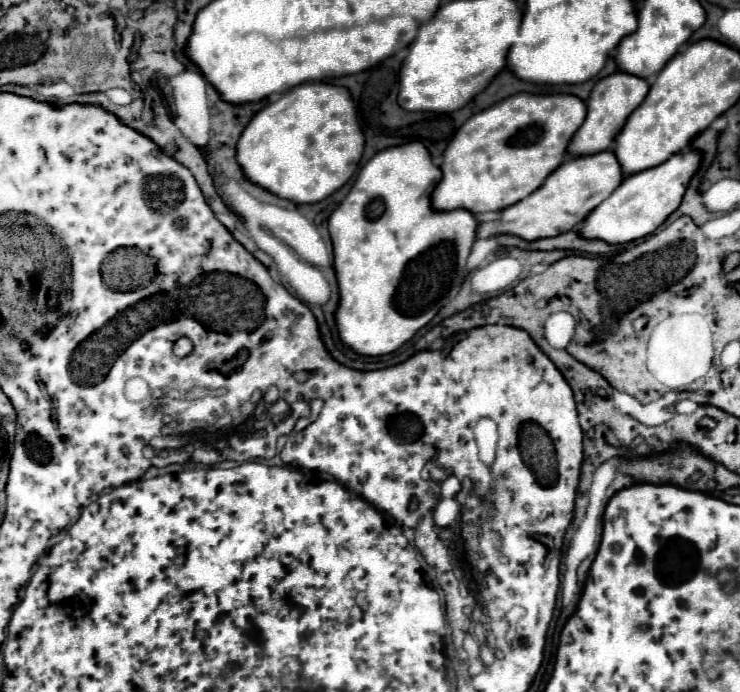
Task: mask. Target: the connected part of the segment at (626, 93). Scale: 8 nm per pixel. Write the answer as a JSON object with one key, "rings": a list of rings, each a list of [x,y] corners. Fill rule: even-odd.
{"rings":[[[615,72],[599,80],[589,94],[585,122],[573,134],[567,146],[567,154],[569,156],[589,156],[589,154],[607,150],[609,144],[613,144],[613,132],[617,132],[617,124],[621,124],[621,120],[625,120],[625,116],[629,116],[629,112],[633,112],[637,104],[641,104],[641,96],[645,96],[645,88],[649,88],[647,80],[633,80],[633,76],[621,76],[621,72]]]}

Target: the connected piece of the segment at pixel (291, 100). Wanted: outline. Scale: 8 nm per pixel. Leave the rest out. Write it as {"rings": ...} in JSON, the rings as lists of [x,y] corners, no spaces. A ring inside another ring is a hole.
{"rings":[[[307,82],[291,88],[275,104],[265,106],[251,118],[237,140],[235,158],[249,182],[295,204],[315,204],[331,196],[353,176],[363,154],[363,144],[363,132],[357,124],[349,92],[335,84]]]}

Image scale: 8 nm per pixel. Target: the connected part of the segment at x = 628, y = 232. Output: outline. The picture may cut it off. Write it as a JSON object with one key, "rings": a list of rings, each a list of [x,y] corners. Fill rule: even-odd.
{"rings":[[[685,148],[657,168],[649,168],[645,172],[637,172],[637,176],[623,178],[615,192],[585,216],[585,220],[577,228],[577,236],[585,240],[597,238],[607,244],[625,244],[651,234],[679,206],[691,176],[699,168],[699,162],[701,154],[697,150]]]}

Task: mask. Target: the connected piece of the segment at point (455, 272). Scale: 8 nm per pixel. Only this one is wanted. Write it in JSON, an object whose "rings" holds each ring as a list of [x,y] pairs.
{"rings":[[[421,142],[385,148],[361,168],[351,192],[329,216],[327,228],[333,242],[333,268],[339,284],[335,324],[341,342],[361,356],[383,356],[401,348],[461,286],[461,270],[475,242],[477,220],[467,210],[431,210],[429,194],[439,180],[441,170],[433,166],[429,150]]]}

